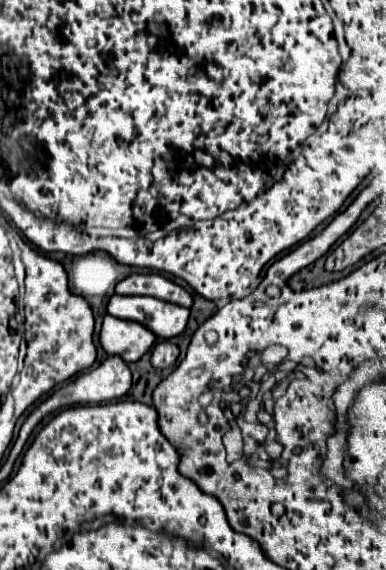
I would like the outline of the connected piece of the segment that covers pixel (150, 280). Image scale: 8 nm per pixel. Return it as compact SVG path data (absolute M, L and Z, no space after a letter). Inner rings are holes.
M133 274L125 280L121 280L115 288L117 294L133 296L133 294L145 294L145 296L155 296L165 302L173 302L185 308L191 308L193 298L187 290L177 286L175 282L159 276L159 274Z

